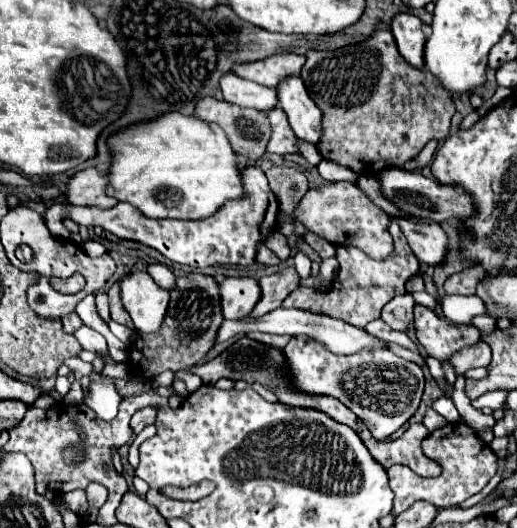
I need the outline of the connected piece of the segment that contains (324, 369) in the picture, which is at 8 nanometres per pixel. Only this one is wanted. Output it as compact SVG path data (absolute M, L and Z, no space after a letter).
M307 335L291 337L283 347L291 387L307 395L329 395L349 407L379 441L395 433L417 411L423 395L423 371L417 363L405 361L389 349L369 349L357 355L333 355Z

